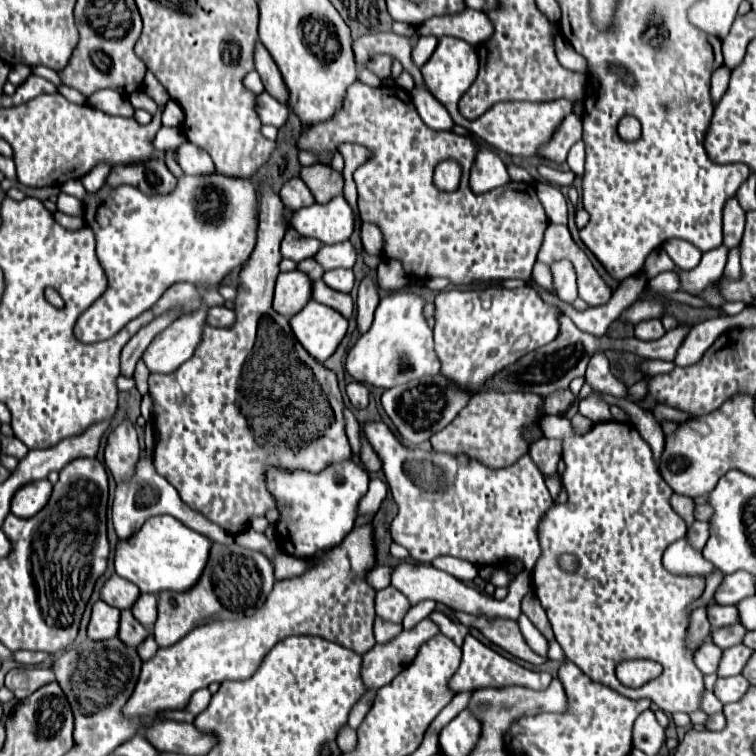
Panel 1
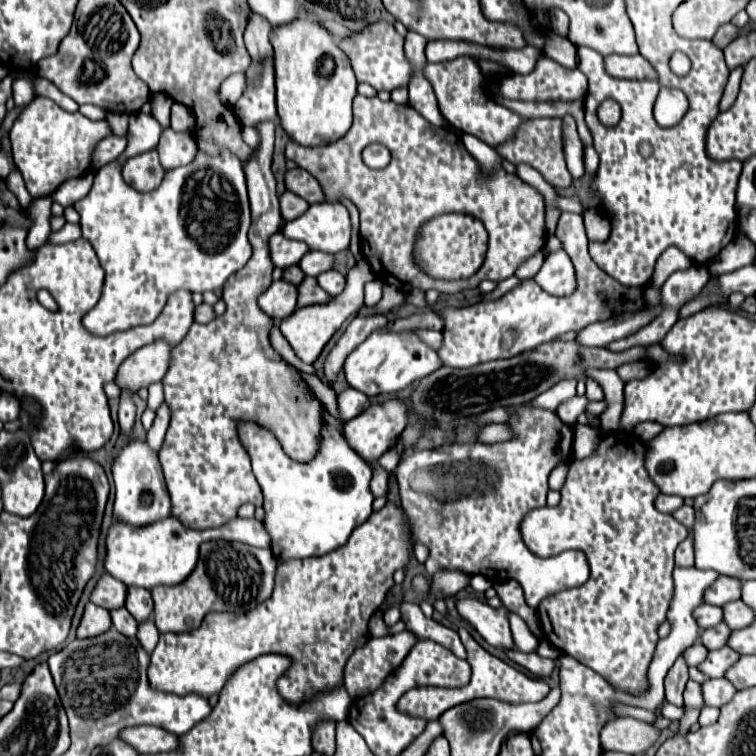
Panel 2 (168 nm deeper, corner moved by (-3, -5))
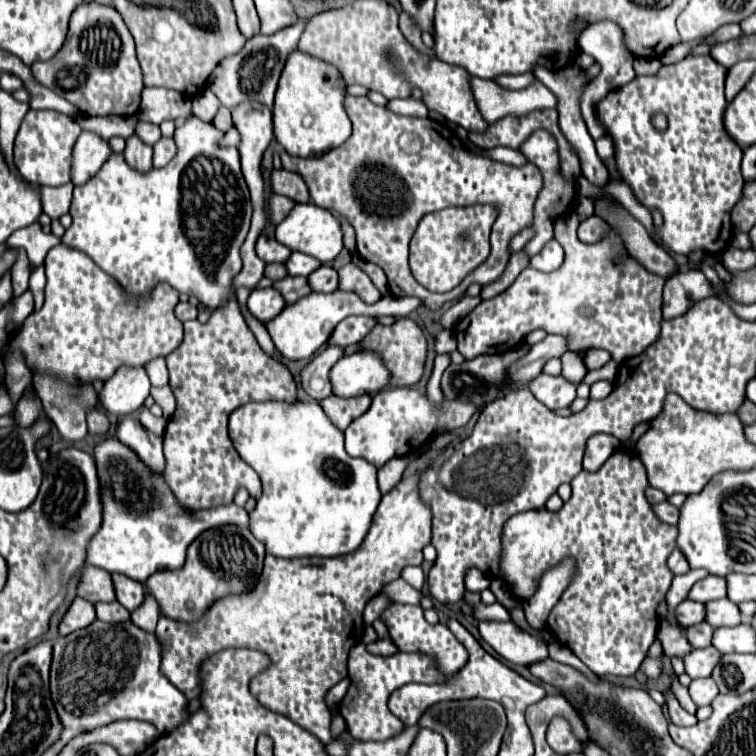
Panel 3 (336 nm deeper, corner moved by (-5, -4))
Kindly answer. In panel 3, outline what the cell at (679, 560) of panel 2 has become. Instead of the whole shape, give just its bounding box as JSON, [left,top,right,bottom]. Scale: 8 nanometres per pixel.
[667,549,689,575]

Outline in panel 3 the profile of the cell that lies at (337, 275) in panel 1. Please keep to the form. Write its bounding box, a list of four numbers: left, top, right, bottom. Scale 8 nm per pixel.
[307,265,339,293]

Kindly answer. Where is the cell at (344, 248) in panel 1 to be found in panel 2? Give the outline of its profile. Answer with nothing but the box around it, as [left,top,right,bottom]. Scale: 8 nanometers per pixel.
[299,252,335,276]

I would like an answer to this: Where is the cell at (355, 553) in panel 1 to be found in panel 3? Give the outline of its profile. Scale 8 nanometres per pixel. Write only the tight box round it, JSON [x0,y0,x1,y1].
[155,471,431,743]

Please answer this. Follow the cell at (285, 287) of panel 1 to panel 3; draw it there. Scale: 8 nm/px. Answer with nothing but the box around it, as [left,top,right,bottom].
[247,287,285,323]

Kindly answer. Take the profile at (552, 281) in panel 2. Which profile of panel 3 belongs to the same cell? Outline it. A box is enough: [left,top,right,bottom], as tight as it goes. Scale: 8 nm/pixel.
[529,239,563,273]

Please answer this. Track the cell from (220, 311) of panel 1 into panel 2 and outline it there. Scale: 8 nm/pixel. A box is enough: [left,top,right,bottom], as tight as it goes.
[195,304,215,324]

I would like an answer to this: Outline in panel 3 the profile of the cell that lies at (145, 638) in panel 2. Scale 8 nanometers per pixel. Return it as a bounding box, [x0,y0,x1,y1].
[131,591,161,633]

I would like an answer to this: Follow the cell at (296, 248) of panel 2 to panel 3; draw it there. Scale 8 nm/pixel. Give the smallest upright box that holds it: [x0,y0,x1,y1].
[255,235,291,263]

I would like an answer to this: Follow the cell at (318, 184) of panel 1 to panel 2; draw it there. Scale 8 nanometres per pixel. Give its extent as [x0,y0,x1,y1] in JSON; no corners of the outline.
[285,168,325,204]

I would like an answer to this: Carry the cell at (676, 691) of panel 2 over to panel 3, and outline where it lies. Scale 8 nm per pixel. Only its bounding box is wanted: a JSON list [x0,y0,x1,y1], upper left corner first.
[667,689,697,727]

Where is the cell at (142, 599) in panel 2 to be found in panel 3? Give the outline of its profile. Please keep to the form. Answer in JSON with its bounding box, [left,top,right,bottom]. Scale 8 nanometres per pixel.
[111,575,143,611]

